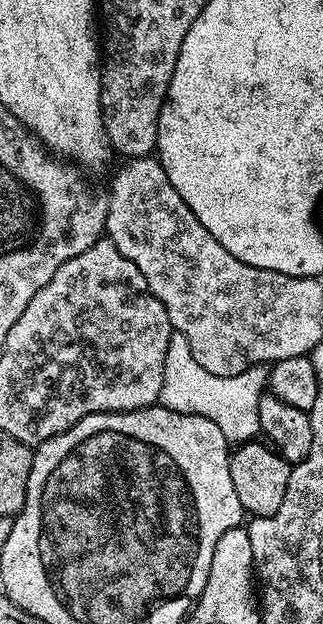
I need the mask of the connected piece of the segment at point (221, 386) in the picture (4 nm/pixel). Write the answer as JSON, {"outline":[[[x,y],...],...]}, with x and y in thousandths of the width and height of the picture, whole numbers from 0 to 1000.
{"outline":[[[533,532],[526,553],[514,553],[514,579],[502,591],[502,623],[495,625],[492,651],[548,659],[567,665],[622,665],[638,675],[663,675],[675,688],[687,688],[687,700],[700,700],[709,712],[740,713],[789,705],[808,696],[799,675],[799,643],[824,631],[833,590],[817,585],[765,588],[749,598],[724,604],[675,604],[663,598],[625,591],[613,579],[601,579],[601,566],[588,566],[588,551],[563,534]]]}

